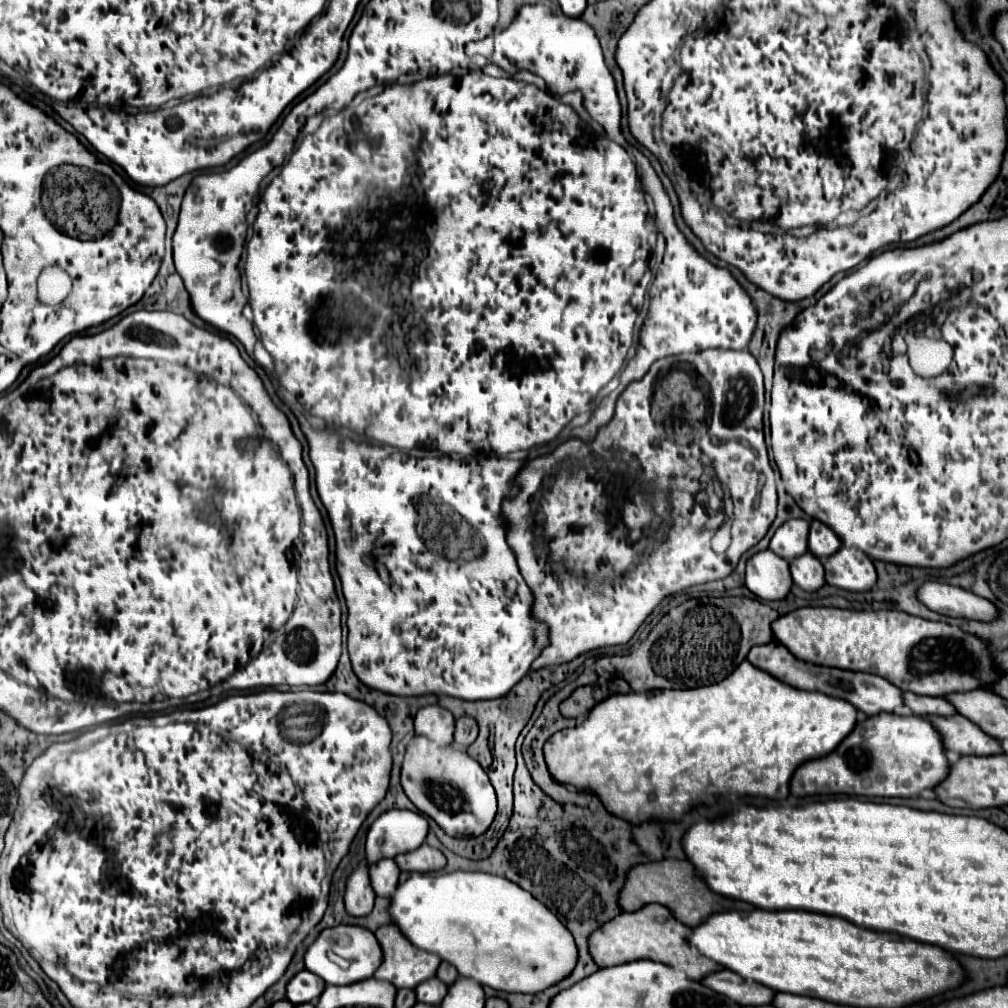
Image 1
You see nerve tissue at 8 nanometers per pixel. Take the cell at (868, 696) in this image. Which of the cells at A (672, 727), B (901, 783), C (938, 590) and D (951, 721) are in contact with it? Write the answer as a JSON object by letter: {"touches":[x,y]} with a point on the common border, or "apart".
{"A":{"touches":[801,689]},"B":{"touches":[882,712]},"C":"apart","D":"apart"}

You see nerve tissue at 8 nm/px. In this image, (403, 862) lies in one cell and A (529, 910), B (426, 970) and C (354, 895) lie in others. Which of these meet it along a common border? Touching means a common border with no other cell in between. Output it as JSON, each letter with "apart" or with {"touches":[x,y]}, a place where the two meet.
{"A":{"touches":[425,872]},"B":"apart","C":"apart"}

